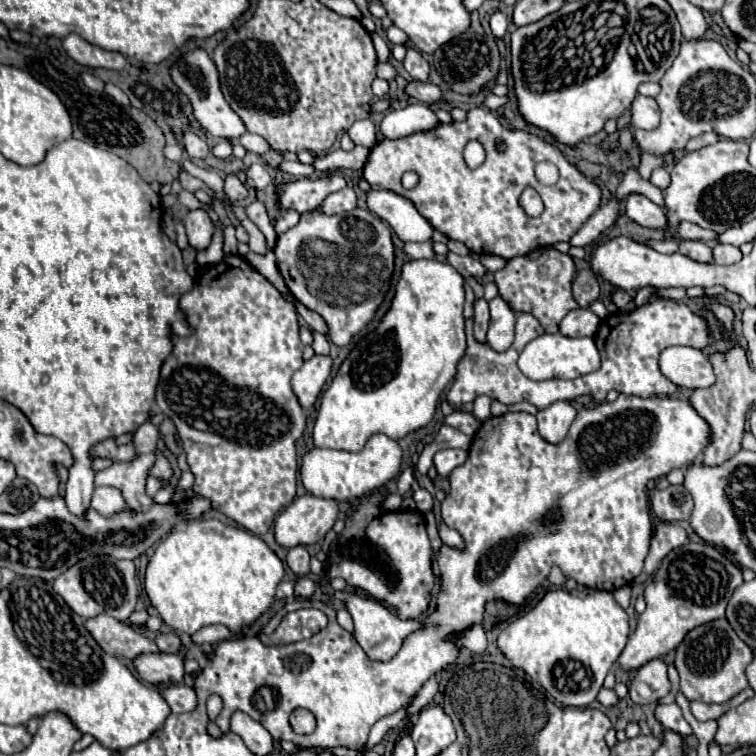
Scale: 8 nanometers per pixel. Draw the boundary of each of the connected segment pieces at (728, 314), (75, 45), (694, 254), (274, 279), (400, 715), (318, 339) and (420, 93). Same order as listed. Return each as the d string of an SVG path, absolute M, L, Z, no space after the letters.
M714 303L714 305L710 305L708 307L714 315L716 315L716 319L726 327L726 331L730 331L732 329L732 321L734 321L734 311L730 309L730 307L726 307L726 305L720 305L720 303Z
M76 33L68 35L64 41L64 51L68 57L72 57L76 63L86 67L104 67L104 69L122 69L126 65L126 57L122 53L104 51L96 45L90 45L86 39L78 37Z
M680 241L678 251L694 261L700 263L712 263L712 249L708 243L704 241Z
M250 253L250 255L246 255L246 259L248 259L250 265L252 265L256 271L260 271L278 291L282 291L282 293L288 291L284 279L282 279L282 275L280 275L280 271L278 271L278 267L276 267L276 256L274 253L266 253L264 257L260 257L260 255L256 255L256 253Z
M404 709L396 711L394 715L388 715L388 717L378 719L378 721L374 723L372 731L370 731L370 737L368 737L368 741L366 741L366 749L372 749L376 743L380 743L382 737L388 733L388 729L396 727L400 721L404 721Z
M312 331L312 335L314 335L314 343L312 343L312 347L314 347L316 355L328 355L328 349L330 349L328 337L322 335L322 333L316 333L316 331Z
M412 81L406 87L406 93L410 97L416 97L418 101L426 103L426 105L434 105L434 103L442 103L444 101L444 93L438 85L432 83L420 83L420 81Z

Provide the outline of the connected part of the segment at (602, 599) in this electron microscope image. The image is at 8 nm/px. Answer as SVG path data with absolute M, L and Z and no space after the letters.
M552 589L532 611L510 623L498 635L498 647L514 667L526 671L526 675L538 681L556 701L570 707L588 707L602 689L606 673L626 647L628 631L628 615L614 601L612 593L596 591L588 597L574 597L568 595L564 589Z

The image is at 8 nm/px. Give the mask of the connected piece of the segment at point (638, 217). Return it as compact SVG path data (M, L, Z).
M628 195L626 197L626 215L640 223L642 227L652 227L652 229L666 229L666 217L662 207L652 203L644 195Z

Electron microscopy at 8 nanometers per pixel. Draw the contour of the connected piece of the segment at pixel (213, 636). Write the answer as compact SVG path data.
M208 625L208 627L204 627L192 635L192 643L202 645L206 641L222 641L228 637L232 637L232 631L226 629L224 625Z

